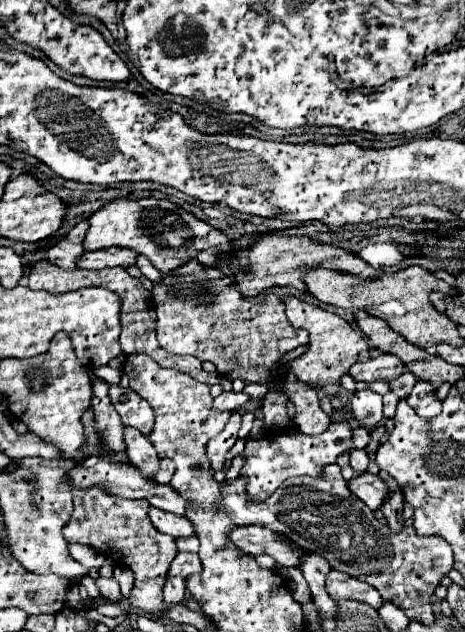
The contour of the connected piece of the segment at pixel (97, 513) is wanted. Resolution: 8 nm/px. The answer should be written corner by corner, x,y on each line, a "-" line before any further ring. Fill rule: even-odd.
99,486
89,488
83,496
73,498
73,514
63,530
67,542
87,544
95,550
101,550
107,558
115,560
121,566
127,566
135,574
135,586
129,594
131,606
143,610
145,614
161,614
165,610
163,602
163,584
167,578
169,564
177,554
175,540
167,534
161,534
149,520
147,510
149,502
145,500
127,500
115,494
99,490

